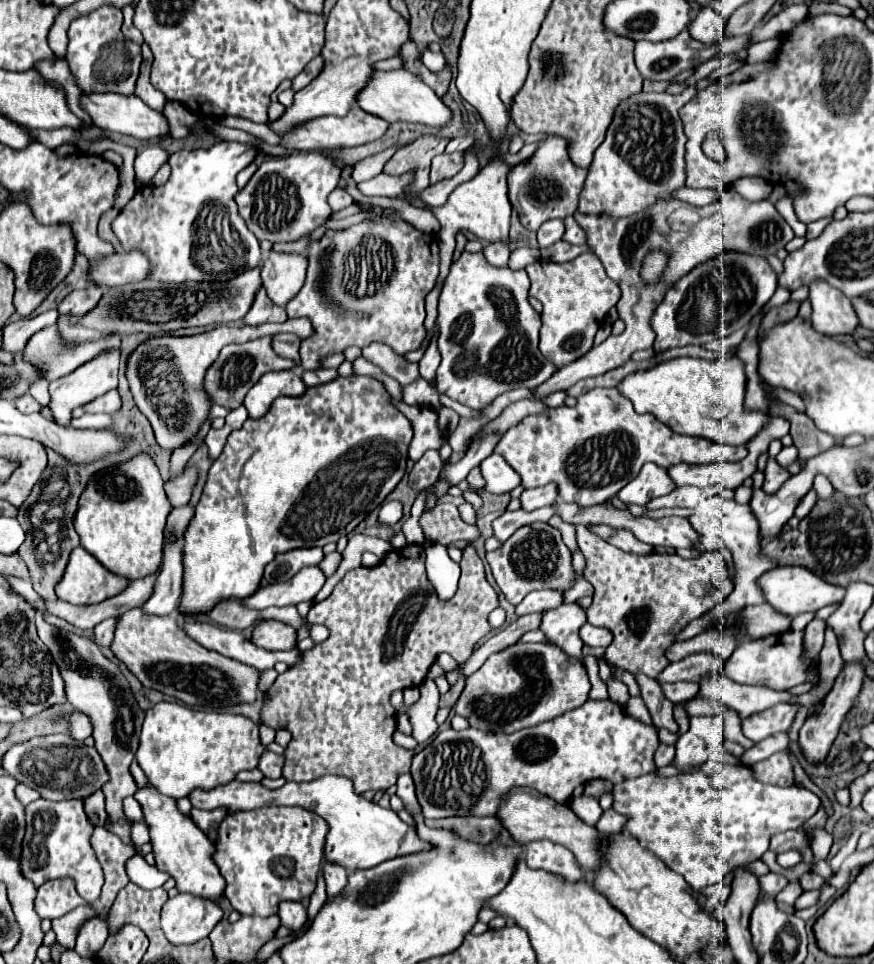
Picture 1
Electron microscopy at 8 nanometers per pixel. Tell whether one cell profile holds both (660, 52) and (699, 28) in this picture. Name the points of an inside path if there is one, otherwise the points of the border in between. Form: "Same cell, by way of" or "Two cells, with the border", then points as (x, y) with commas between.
Two cells, with the border (688, 30), (693, 39), (696, 39), (697, 41), (700, 41), (701, 43), (704, 43), (708, 46), (717, 44), (722, 37), (725, 37)

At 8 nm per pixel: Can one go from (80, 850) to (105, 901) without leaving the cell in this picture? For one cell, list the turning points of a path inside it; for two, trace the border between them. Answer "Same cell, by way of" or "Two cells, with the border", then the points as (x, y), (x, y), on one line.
Two cells, with the border (90, 904), (100, 897), (104, 885), (104, 873), (101, 869), (101, 864), (97, 861), (95, 852), (90, 844), (94, 828)

